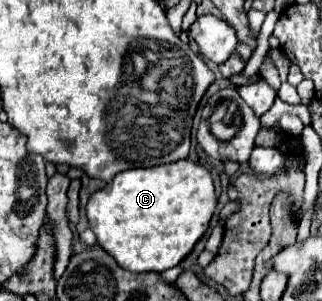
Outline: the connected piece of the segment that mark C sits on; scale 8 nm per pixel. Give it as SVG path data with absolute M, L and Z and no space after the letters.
M179 160L155 168L133 168L119 172L111 184L93 192L87 202L89 228L97 236L97 244L117 260L117 264L131 272L163 272L177 266L205 234L217 204L213 180L207 168L191 160Z

